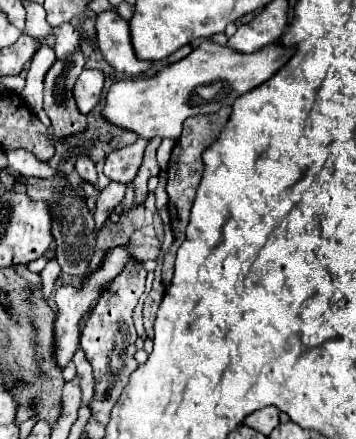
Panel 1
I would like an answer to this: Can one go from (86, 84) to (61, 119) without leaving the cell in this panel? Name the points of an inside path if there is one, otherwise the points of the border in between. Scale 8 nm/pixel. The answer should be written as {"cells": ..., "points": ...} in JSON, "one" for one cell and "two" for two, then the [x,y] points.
{"cells":"two","points":[[85,69],[76,80],[73,93],[78,110],[86,115]]}

